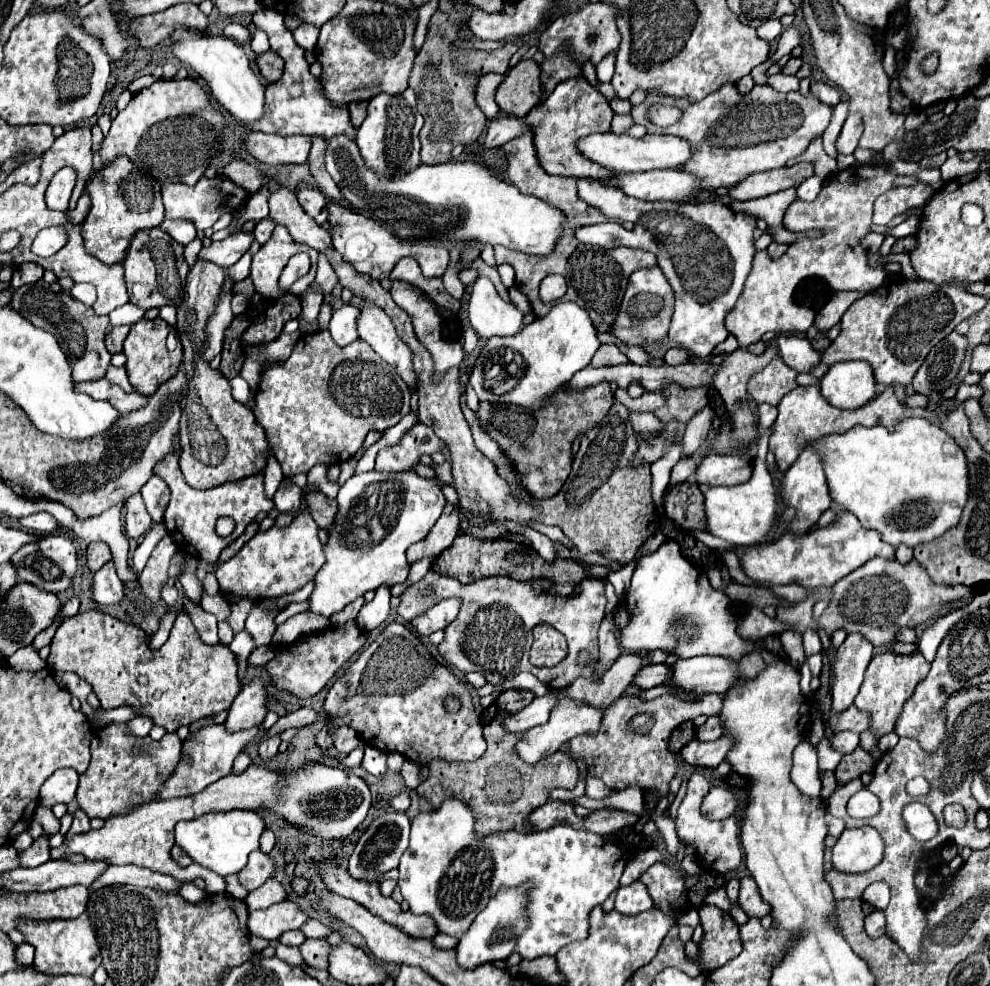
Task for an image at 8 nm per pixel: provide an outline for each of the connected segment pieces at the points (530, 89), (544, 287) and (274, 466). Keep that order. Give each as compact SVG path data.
M520 60L512 66L496 90L496 104L510 116L522 118L542 100L540 68L534 60Z
M558 274L546 276L540 283L539 294L544 303L563 297L568 288L567 280Z
M272 458L270 460L270 466L266 468L266 474L264 474L264 490L266 490L266 498L274 498L278 486L280 486L280 480L284 478L282 470L280 470L280 464Z

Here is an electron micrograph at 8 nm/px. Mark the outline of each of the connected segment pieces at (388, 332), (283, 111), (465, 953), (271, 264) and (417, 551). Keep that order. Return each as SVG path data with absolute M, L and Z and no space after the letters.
M364 298L358 310L360 310L356 322L358 336L364 342L368 342L372 350L376 350L390 366L394 366L410 388L414 388L416 374L412 370L412 354L408 346L404 346L404 342L398 338L390 316L380 306Z
M258 10L254 14L254 24L262 28L270 38L270 48L278 52L286 66L284 74L278 82L266 86L266 114L262 120L246 124L252 130L260 130L266 134L306 134L306 136L324 136L334 138L338 134L348 134L350 140L356 138L356 126L350 120L350 112L346 106L334 106L326 96L324 90L318 86L318 80L310 74L310 66L304 58L304 50L294 42L292 32L284 26L284 16L274 10Z
M502 888L488 902L488 906L476 916L476 920L472 922L468 932L458 940L458 946L454 948L458 966L470 970L470 968L476 968L476 966L482 966L488 962L506 960L516 950L514 938L518 938L518 934L526 928L524 906L526 906L526 890L524 888Z
M276 226L272 238L252 258L250 276L256 286L256 292L260 292L264 298L278 298L278 276L290 260L290 256L298 252L308 252L310 258L316 262L316 252L310 250L310 246L296 244L284 226Z
M446 504L442 516L432 526L430 534L426 538L422 538L422 542L416 542L414 546L408 548L408 552L406 552L408 562L414 564L416 560L422 560L426 556L434 556L434 554L444 552L458 536L458 522L460 522L458 508L454 504Z

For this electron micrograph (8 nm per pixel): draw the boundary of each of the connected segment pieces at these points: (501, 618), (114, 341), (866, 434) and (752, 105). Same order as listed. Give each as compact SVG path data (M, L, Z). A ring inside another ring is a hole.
M428 570L428 574L420 582L408 586L400 594L400 604L396 612L398 616L410 622L425 612L429 604L435 605L446 598L462 600L462 608L458 612L456 622L452 622L446 628L446 638L438 646L440 654L450 666L456 666L462 672L480 672L486 676L490 684L498 684L504 678L518 672L532 672L538 680L542 680L554 690L568 688L580 676L596 684L601 681L602 678L593 678L595 666L592 664L598 661L598 626L604 618L604 608L606 608L602 580L584 580L580 596L564 598L564 596L552 596L548 592L536 594L532 582L518 582L516 578L494 576L494 578L480 578L472 584L460 584L454 578L446 578L438 574L436 570ZM428 586L432 586L436 594L432 598L422 598L422 590ZM540 622L552 624L568 640L568 656L554 668L536 668L528 662L528 652L532 646L532 628ZM582 648L590 650L592 656L586 668L576 666L576 656L578 650Z
M116 326L106 334L106 348L110 354L122 352L122 342L124 342L124 336L128 334L128 330L130 330L130 326Z
M908 418L900 422L894 432L888 432L884 426L854 426L844 434L832 434L810 444L816 444L818 452L822 454L834 504L856 514L862 526L880 532L882 538L886 538L886 542L892 546L906 544L914 548L958 526L966 498L970 494L968 460L954 438L950 438L950 434L946 434L938 424L932 424L924 418Z
M726 84L700 102L648 92L646 102L632 108L632 118L636 124L646 126L650 134L674 134L686 138L692 144L692 160L688 160L682 168L700 176L706 190L716 190L720 186L734 186L750 174L786 166L788 160L800 156L814 138L822 136L830 124L832 108L818 102L812 94L804 96L800 90L784 94L770 86L754 86L742 96L734 84ZM656 104L680 108L680 120L668 128L652 124L648 120L648 108Z

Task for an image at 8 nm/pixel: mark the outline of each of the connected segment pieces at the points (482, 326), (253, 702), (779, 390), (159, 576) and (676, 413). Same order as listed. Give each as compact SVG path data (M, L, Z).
M480 276L472 284L468 312L470 326L482 340L514 336L524 326L524 314L514 304L504 302L486 276Z
M256 676L252 678L242 692L236 696L236 700L230 706L228 718L224 722L224 726L232 732L232 730L242 730L242 728L252 728L256 724L262 724L264 716L268 714L268 692L266 692L268 680Z
M780 354L758 374L754 374L748 382L748 394L758 402L770 402L774 406L780 404L782 396L794 390L796 384L796 370L782 364Z
M166 534L158 542L158 546L154 548L154 552L152 552L146 568L138 576L140 586L142 586L142 596L152 606L156 606L160 602L160 588L168 580L168 568L170 568L170 560L172 560L174 554L176 554L176 544Z
M670 384L668 388L664 388L664 394L668 396L668 404L654 414L662 422L674 420L674 422L680 422L680 424L688 424L690 418L694 418L694 414L698 414L698 410L702 410L708 404L706 392L708 392L708 388L684 390L676 384Z

